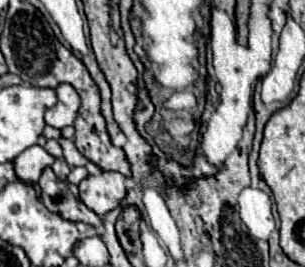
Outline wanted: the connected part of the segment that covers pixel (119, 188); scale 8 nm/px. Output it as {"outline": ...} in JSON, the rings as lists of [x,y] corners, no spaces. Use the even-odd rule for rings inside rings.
{"outline":[[[117,171],[89,175],[79,183],[79,197],[91,211],[105,217],[105,213],[115,209],[125,197],[125,177]]]}

